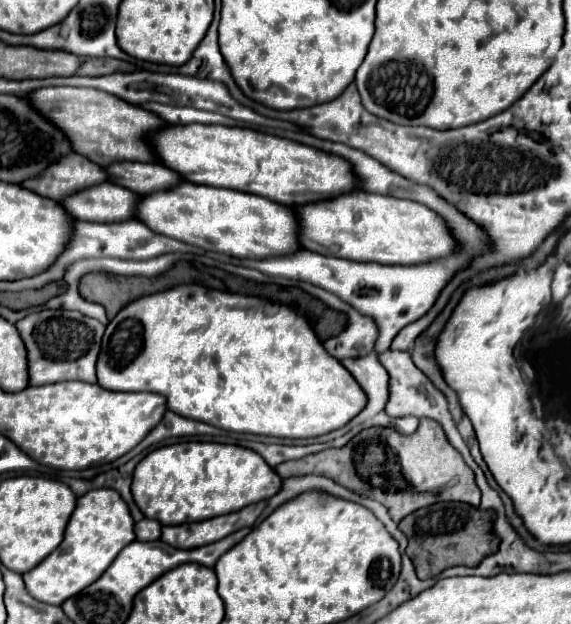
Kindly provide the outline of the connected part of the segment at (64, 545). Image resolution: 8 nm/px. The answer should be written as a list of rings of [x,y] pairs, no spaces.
[[[92,489],[76,499],[76,508],[66,527],[64,541],[38,567],[24,573],[32,597],[44,603],[62,605],[68,597],[94,583],[116,559],[116,555],[136,539],[134,519],[116,489]]]

